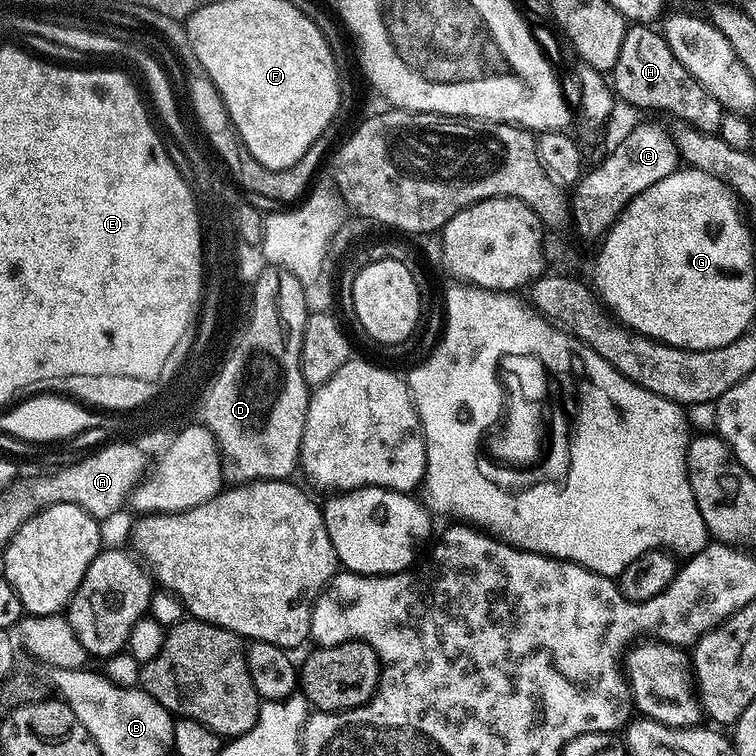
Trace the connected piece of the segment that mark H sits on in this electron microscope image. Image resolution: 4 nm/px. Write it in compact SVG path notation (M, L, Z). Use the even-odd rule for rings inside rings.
M632 24L625 31L622 40L622 50L618 52L618 62L612 67L610 73L610 83L613 92L621 101L626 100L638 108L662 108L666 112L673 112L676 118L681 121L693 124L695 128L700 128L704 132L719 133L720 123L725 114L725 109L720 107L718 98L714 94L707 92L698 81L674 58L674 50L664 40L663 35L655 27L647 24Z

